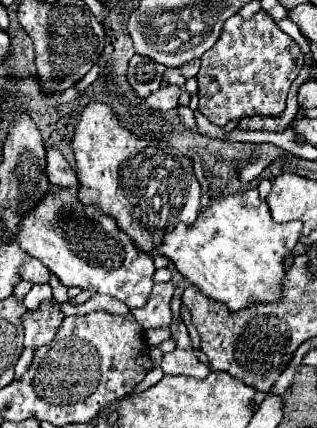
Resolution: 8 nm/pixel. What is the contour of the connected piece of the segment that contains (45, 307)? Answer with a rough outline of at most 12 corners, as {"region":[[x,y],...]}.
{"region":[[58,301],[24,313],[24,345],[50,343],[64,321]]}

